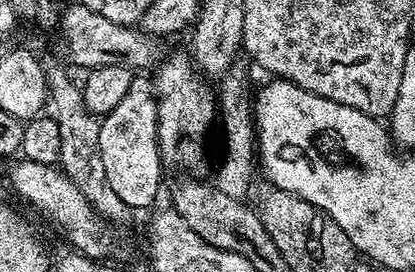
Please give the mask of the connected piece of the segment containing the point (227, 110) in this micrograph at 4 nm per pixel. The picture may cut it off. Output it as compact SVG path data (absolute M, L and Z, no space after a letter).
M242 55L234 59L227 71L218 79L216 103L218 119L224 127L224 162L221 163L214 179L215 188L230 199L245 202L252 183L252 173L256 171L256 126L253 122L252 93L248 91L246 79L252 69L249 58Z

